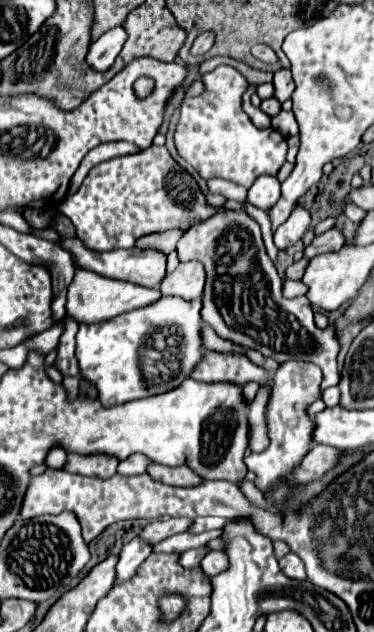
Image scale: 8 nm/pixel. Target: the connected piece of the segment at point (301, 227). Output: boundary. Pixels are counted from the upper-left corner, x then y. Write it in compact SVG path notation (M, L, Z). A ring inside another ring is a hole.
M296 206L292 210L290 218L276 230L274 244L278 246L278 250L292 246L296 240L300 240L304 236L308 226L310 226L310 212L304 206Z

